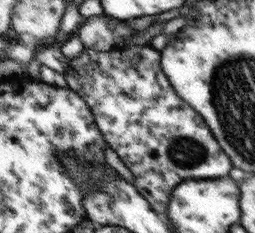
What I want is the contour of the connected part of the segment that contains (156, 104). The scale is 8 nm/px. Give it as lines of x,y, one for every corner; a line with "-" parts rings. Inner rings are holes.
120,44
108,52
84,47
78,57
68,59
68,68
64,73
69,87
89,103
107,144
133,173
135,187
161,216
164,217
164,212
169,210
170,196
178,184
188,178
226,176
232,168
230,159
218,148
198,111
172,86
161,65
161,51
151,46

